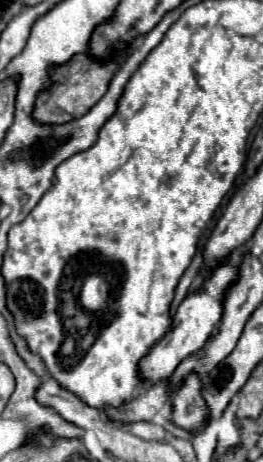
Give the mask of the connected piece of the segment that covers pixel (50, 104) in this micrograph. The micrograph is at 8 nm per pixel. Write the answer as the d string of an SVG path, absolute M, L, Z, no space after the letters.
M123 50L115 56L113 62L97 62L89 54L83 52L83 54L73 56L65 64L53 66L51 74L49 74L51 86L47 90L43 90L35 100L35 108L31 112L33 120L39 124L65 124L69 120L75 120L77 116L85 116L85 112L89 112L89 108L107 92L117 64L127 54L129 54L129 50Z

